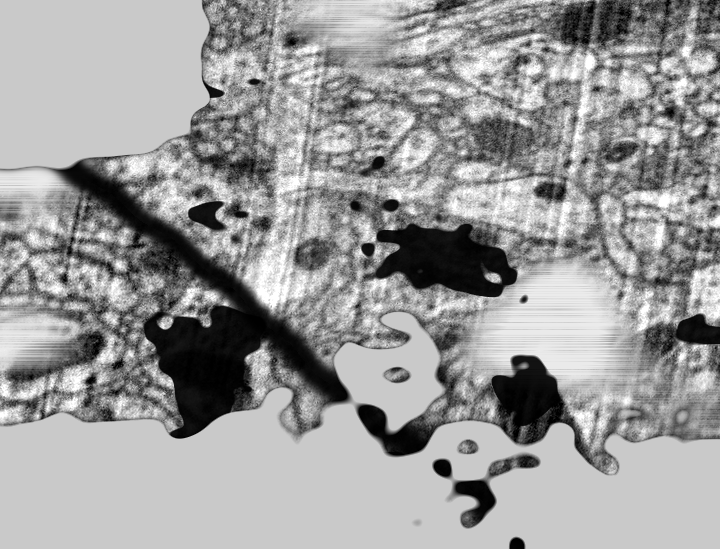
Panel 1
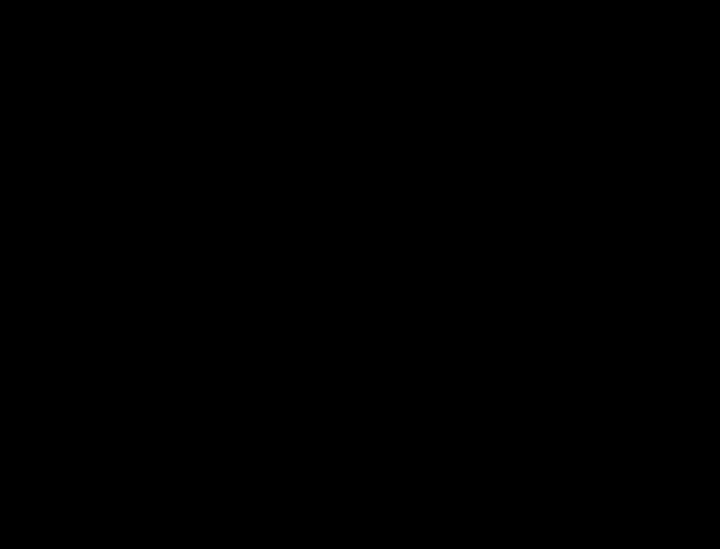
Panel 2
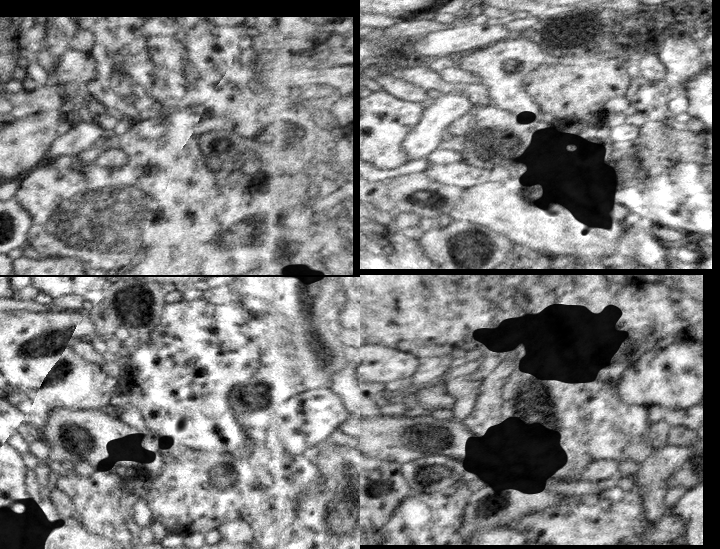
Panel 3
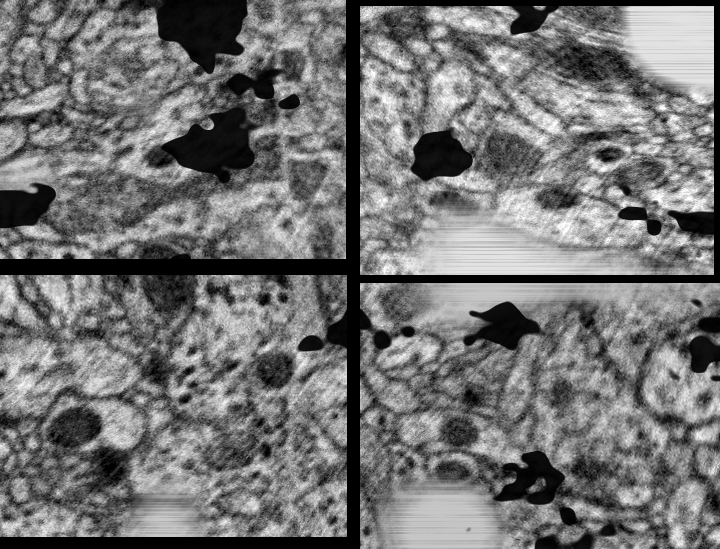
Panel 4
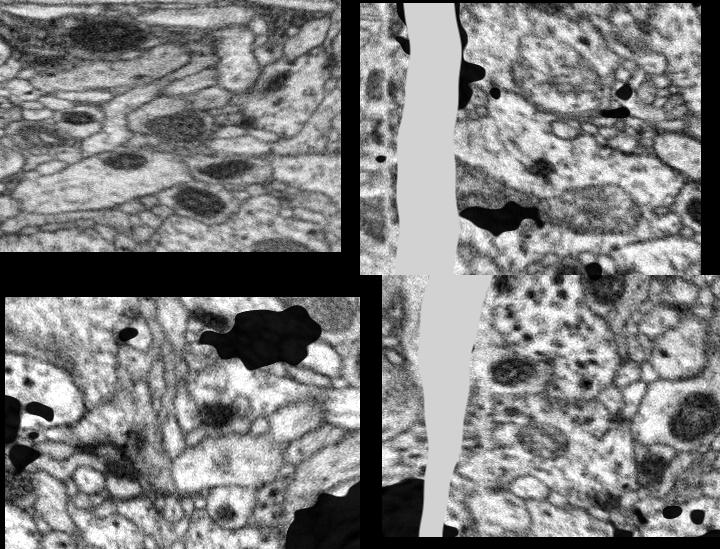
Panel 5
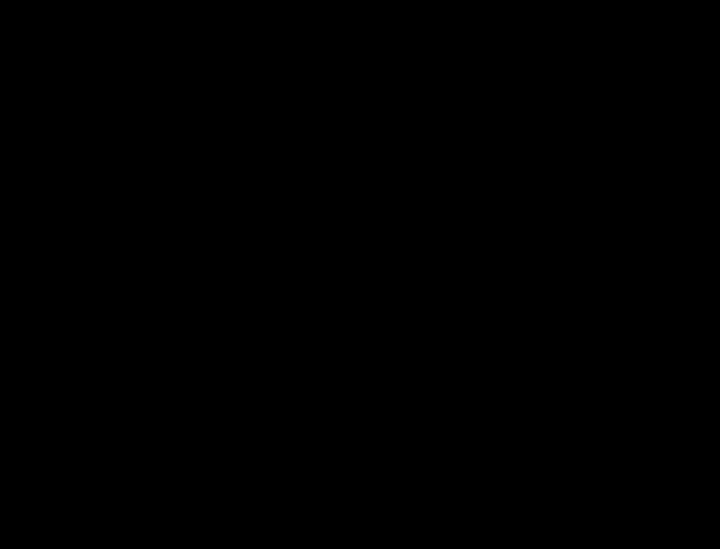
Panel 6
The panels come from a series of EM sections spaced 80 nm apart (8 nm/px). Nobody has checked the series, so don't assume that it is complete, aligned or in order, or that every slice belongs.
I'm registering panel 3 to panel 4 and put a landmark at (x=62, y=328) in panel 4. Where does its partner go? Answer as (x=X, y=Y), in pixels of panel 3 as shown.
(x=49, y=305)

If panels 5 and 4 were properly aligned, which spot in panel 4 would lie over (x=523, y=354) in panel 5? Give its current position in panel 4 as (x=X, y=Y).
(x=264, y=351)

